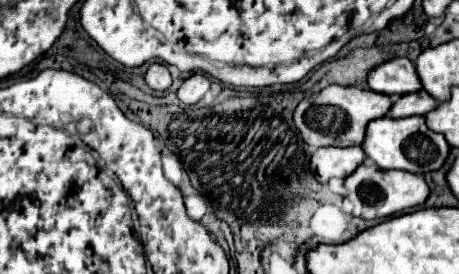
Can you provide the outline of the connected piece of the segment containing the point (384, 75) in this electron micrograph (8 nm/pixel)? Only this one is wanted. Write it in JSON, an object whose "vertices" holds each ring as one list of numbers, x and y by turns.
{"vertices":[[394,58,374,68,368,74,368,86,388,96,404,96,422,90,420,76,408,58]]}

